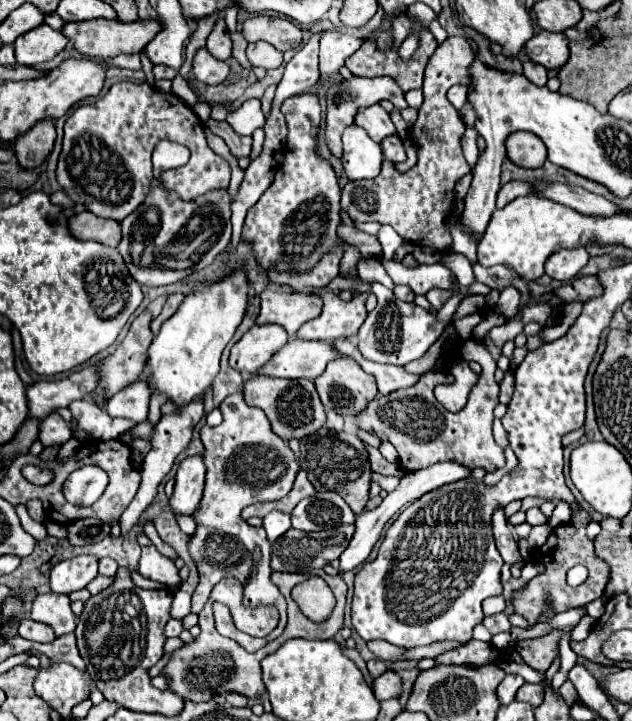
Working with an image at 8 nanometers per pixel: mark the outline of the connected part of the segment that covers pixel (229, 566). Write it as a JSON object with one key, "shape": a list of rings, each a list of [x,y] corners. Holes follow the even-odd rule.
{"shape":[[[235,392],[235,394],[231,394],[231,396],[227,396],[225,400],[223,400],[223,404],[219,406],[221,408],[221,412],[223,412],[223,424],[219,424],[219,426],[215,426],[215,428],[211,428],[211,426],[203,426],[201,428],[201,442],[203,442],[203,448],[205,448],[205,452],[203,452],[203,462],[205,462],[205,468],[207,468],[207,480],[205,480],[205,492],[203,492],[203,500],[201,500],[201,506],[199,506],[199,510],[195,512],[195,522],[197,522],[197,532],[191,536],[191,542],[189,542],[189,552],[191,552],[191,556],[193,556],[193,560],[195,560],[195,564],[197,564],[197,568],[199,568],[199,576],[201,576],[201,582],[199,582],[199,586],[197,586],[197,590],[193,592],[193,602],[191,602],[191,612],[193,614],[199,614],[201,612],[201,608],[205,606],[205,602],[207,602],[207,598],[209,598],[209,594],[211,594],[211,588],[221,580],[221,578],[227,578],[227,576],[233,576],[233,578],[237,578],[237,580],[243,580],[243,584],[245,584],[245,602],[249,604],[249,606],[259,606],[259,604],[273,604],[273,606],[277,606],[279,608],[279,612],[281,612],[281,624],[269,634],[269,636],[265,636],[265,638],[251,638],[251,636],[247,636],[247,634],[243,634],[243,632],[239,632],[237,628],[229,628],[229,636],[230,639],[235,640],[237,644],[243,644],[243,648],[247,650],[247,652],[257,652],[259,648],[263,648],[267,642],[271,642],[271,640],[275,640],[277,636],[281,636],[283,634],[283,628],[285,628],[285,624],[287,624],[287,602],[285,602],[285,598],[283,598],[283,594],[279,592],[279,588],[271,582],[271,574],[273,570],[271,569],[271,544],[267,538],[267,534],[263,527],[255,527],[249,525],[245,520],[241,517],[241,512],[243,512],[243,508],[245,506],[249,506],[249,504],[253,504],[253,502],[263,502],[263,500],[279,500],[279,498],[283,498],[283,496],[287,496],[289,494],[289,490],[291,490],[291,486],[293,486],[293,480],[295,480],[295,476],[297,476],[297,472],[299,472],[299,464],[297,464],[297,460],[295,460],[295,454],[293,454],[293,450],[287,446],[287,442],[283,440],[283,438],[279,438],[275,432],[273,432],[273,428],[271,428],[271,424],[269,424],[269,420],[267,420],[267,416],[265,416],[265,412],[261,410],[261,408],[255,408],[255,406],[247,406],[245,404],[245,400],[243,400],[243,392]],[[255,548],[259,548],[261,550],[261,558],[259,560],[255,560],[253,558],[253,552],[255,552]]]}

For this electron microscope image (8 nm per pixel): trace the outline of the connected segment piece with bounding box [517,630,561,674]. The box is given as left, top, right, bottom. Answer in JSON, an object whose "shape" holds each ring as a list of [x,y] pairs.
{"shape":[[[553,630],[547,636],[533,638],[533,640],[523,640],[517,644],[517,652],[521,654],[523,662],[531,666],[537,672],[547,672],[551,666],[555,654],[557,654],[557,640],[561,636],[561,630]]]}

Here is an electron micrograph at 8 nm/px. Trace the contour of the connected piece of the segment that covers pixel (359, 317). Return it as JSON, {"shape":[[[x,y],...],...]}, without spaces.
{"shape":[[[323,292],[323,312],[319,318],[305,322],[297,336],[303,340],[335,340],[339,336],[351,336],[359,330],[359,324],[367,318],[365,310],[367,294],[357,294],[351,302],[343,302],[335,292]]]}

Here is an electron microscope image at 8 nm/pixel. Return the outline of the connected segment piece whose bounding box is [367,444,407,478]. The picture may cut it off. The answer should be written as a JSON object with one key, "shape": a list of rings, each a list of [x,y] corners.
{"shape":[[[367,444],[367,452],[369,452],[369,460],[371,460],[373,472],[383,474],[383,476],[397,476],[397,478],[403,478],[403,476],[407,474],[399,464],[389,464],[389,462],[381,456],[381,452],[379,452],[377,448],[371,448],[371,446]]]}

